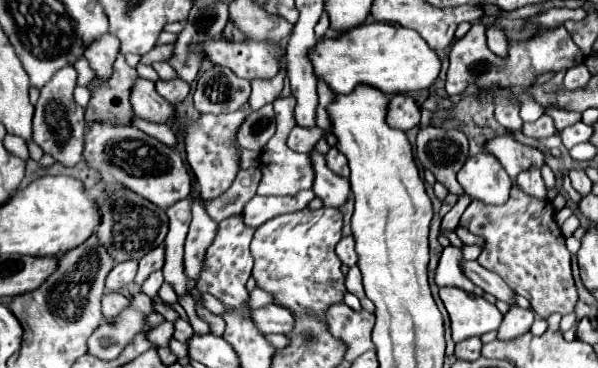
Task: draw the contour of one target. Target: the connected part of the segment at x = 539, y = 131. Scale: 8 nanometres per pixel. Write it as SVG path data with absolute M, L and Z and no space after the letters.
M541 115L535 123L523 123L523 135L533 139L545 139L545 137L557 135L557 129L549 115Z

